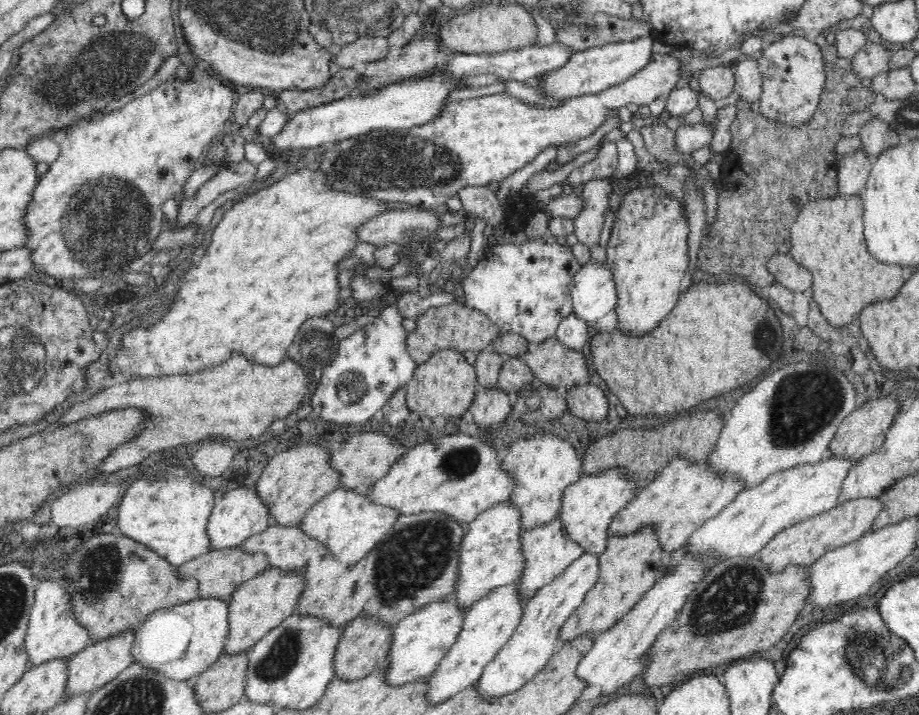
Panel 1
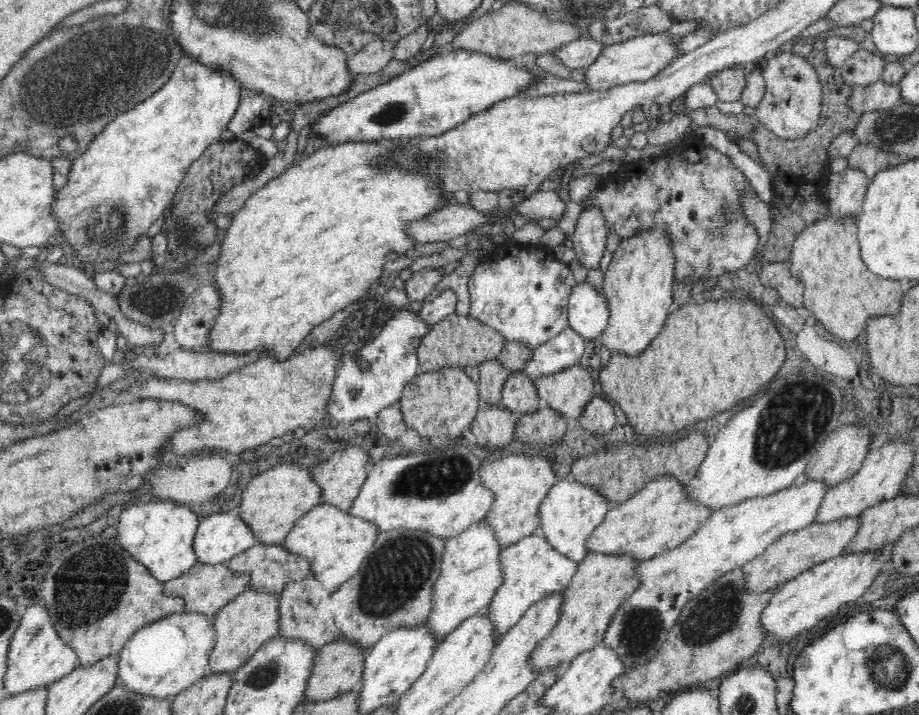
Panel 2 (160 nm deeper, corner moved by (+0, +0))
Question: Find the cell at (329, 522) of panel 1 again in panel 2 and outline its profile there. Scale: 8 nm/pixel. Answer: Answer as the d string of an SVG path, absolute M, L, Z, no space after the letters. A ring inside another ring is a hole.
M321 503L302 515L283 541L286 548L312 560L310 572L332 592L358 573L380 534L376 522L356 516L336 504Z

